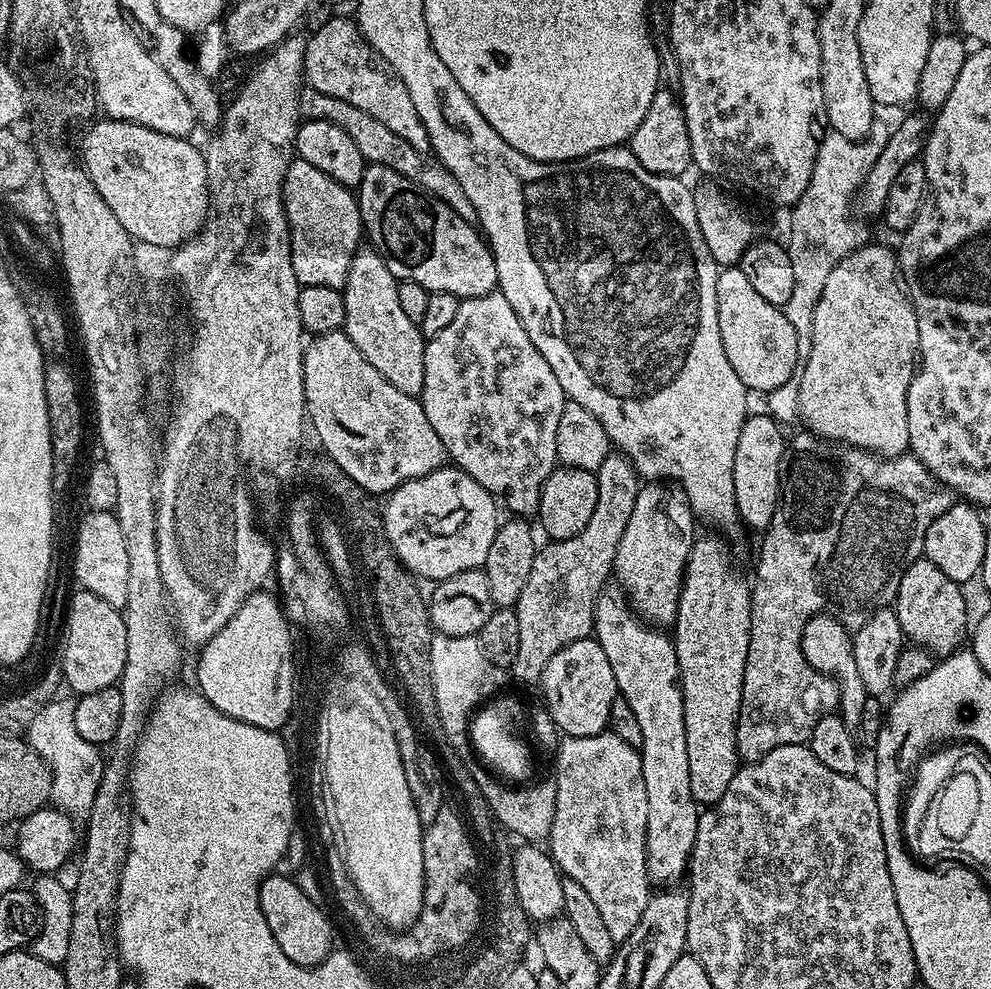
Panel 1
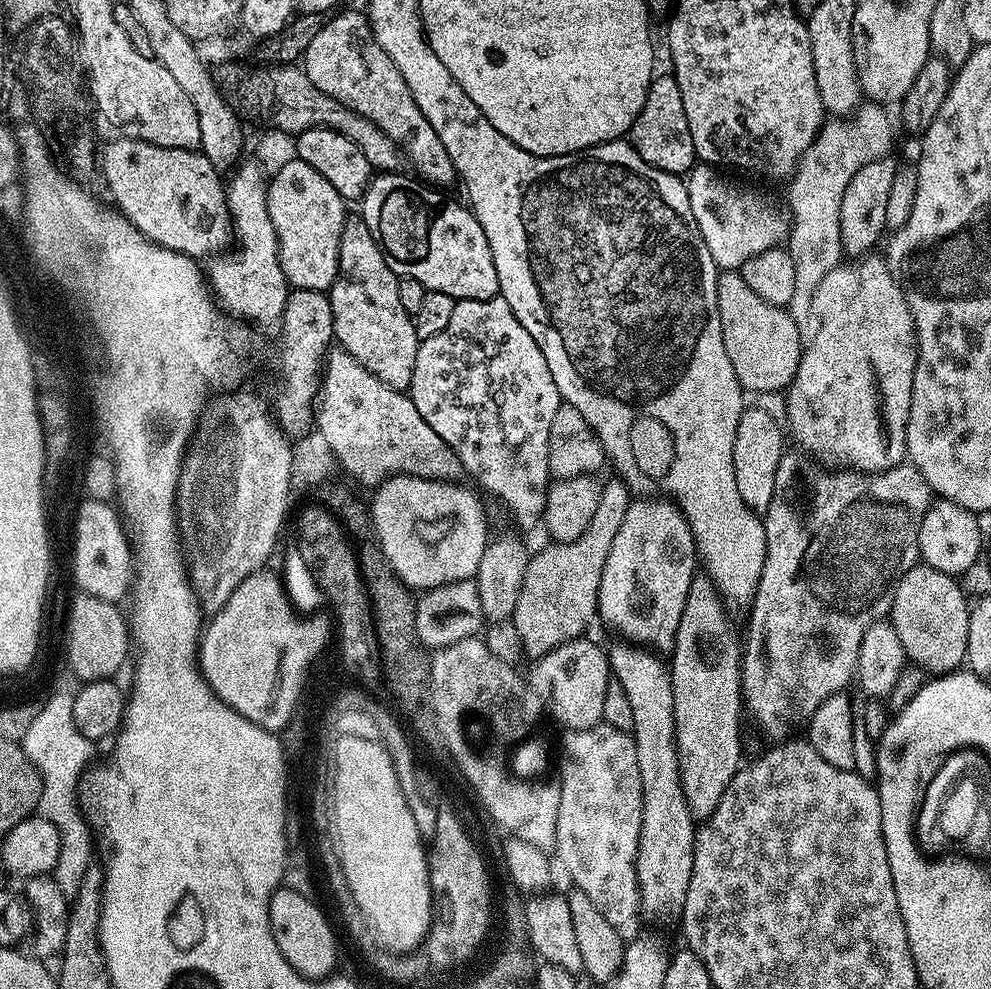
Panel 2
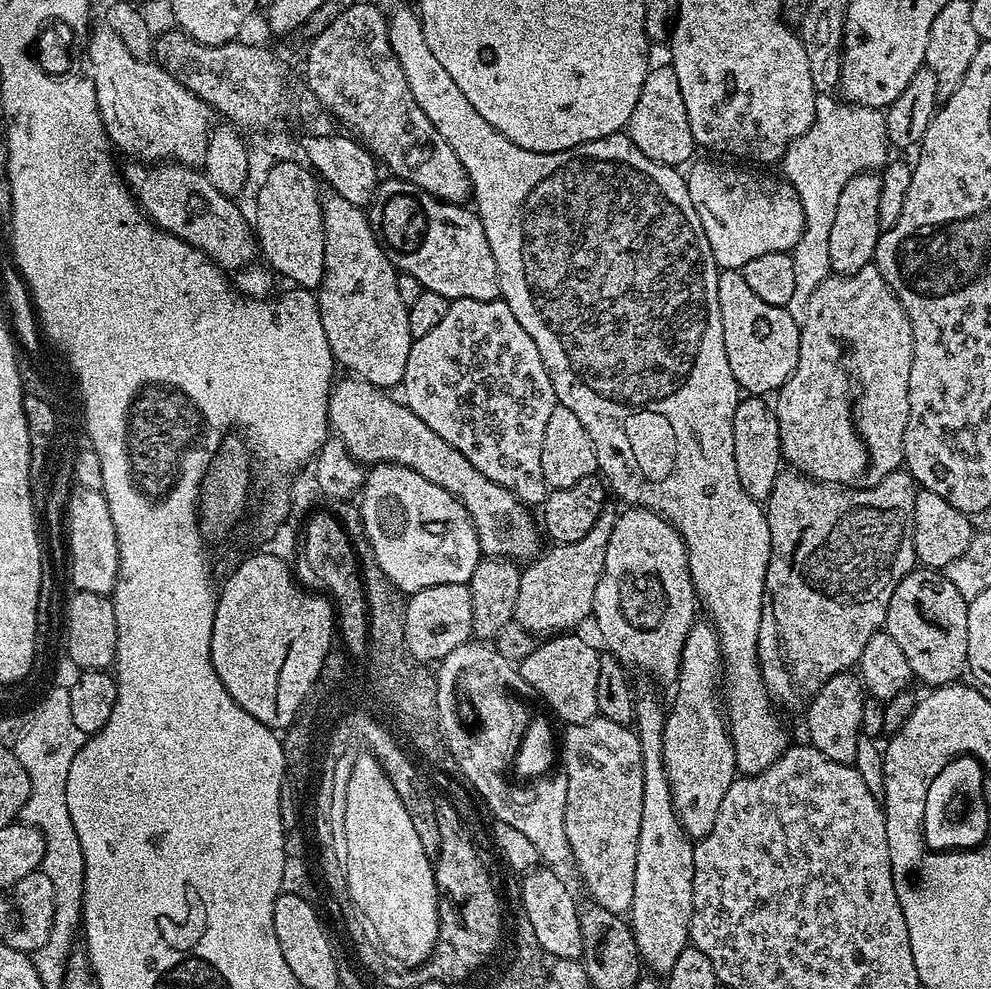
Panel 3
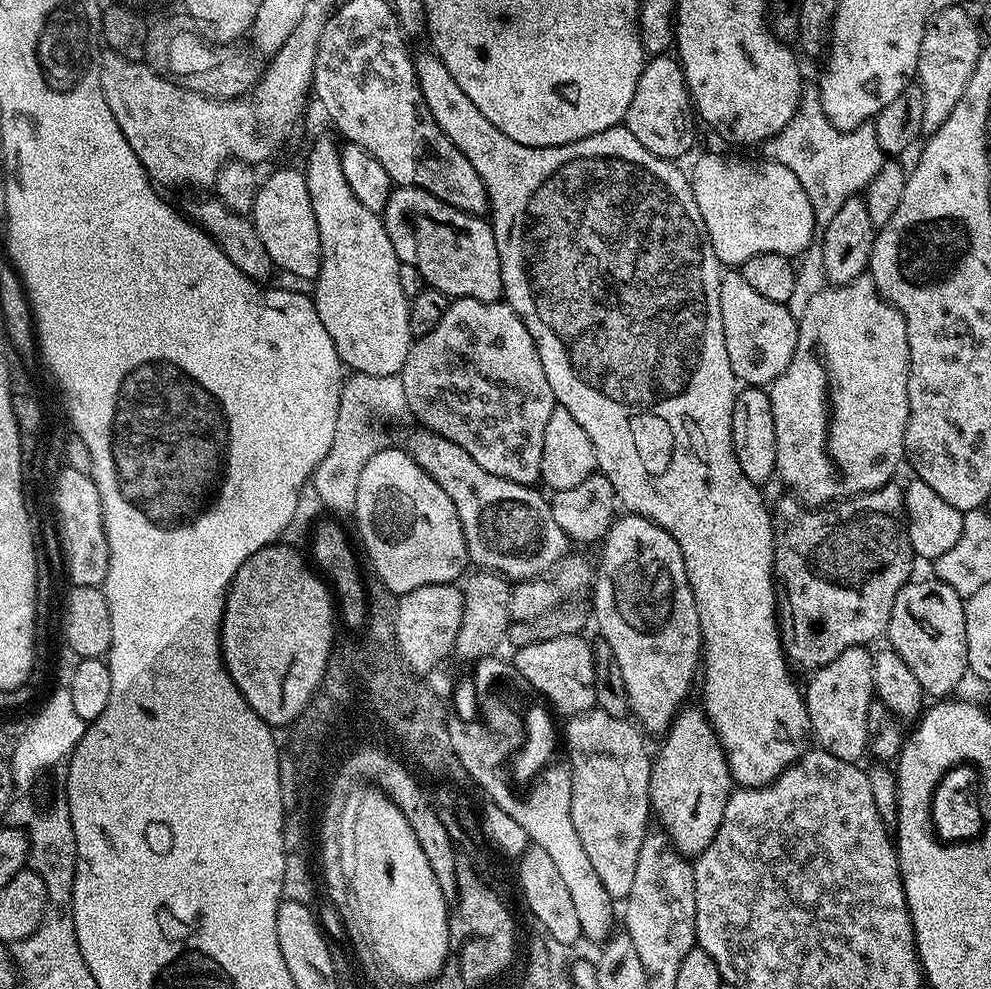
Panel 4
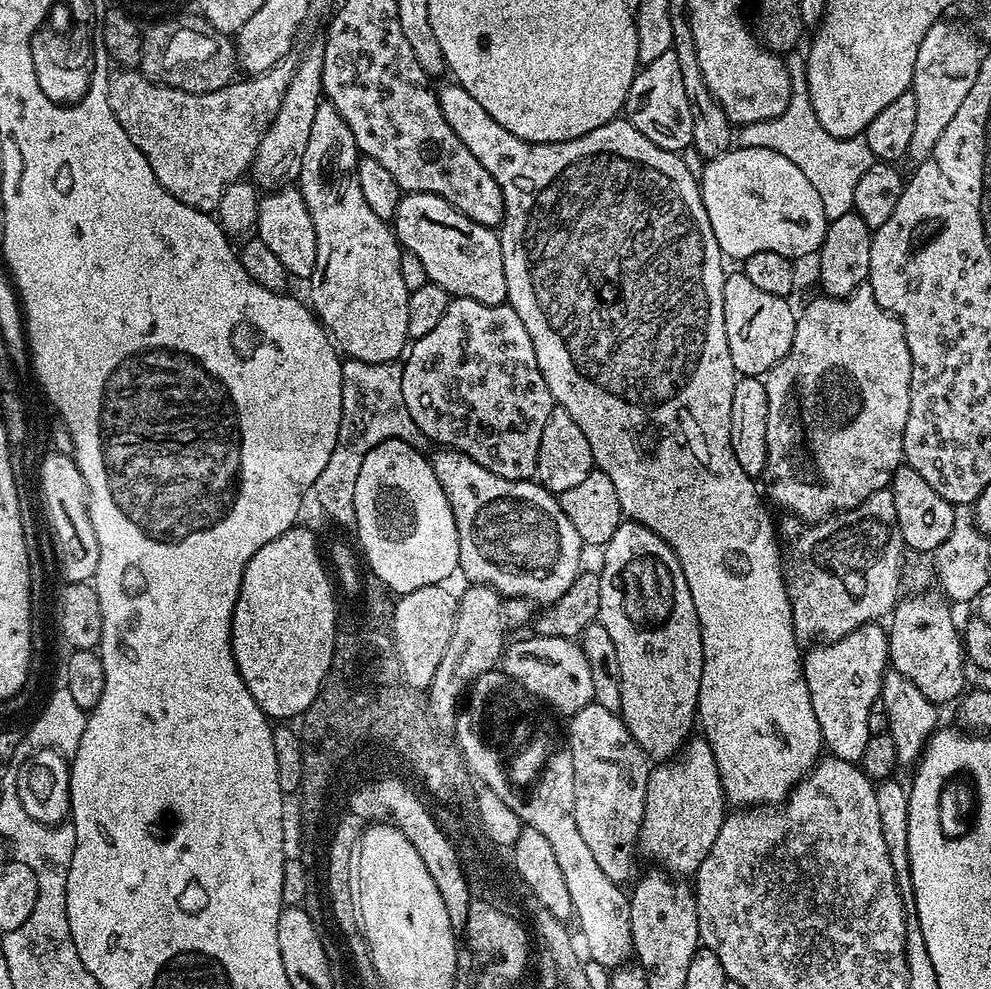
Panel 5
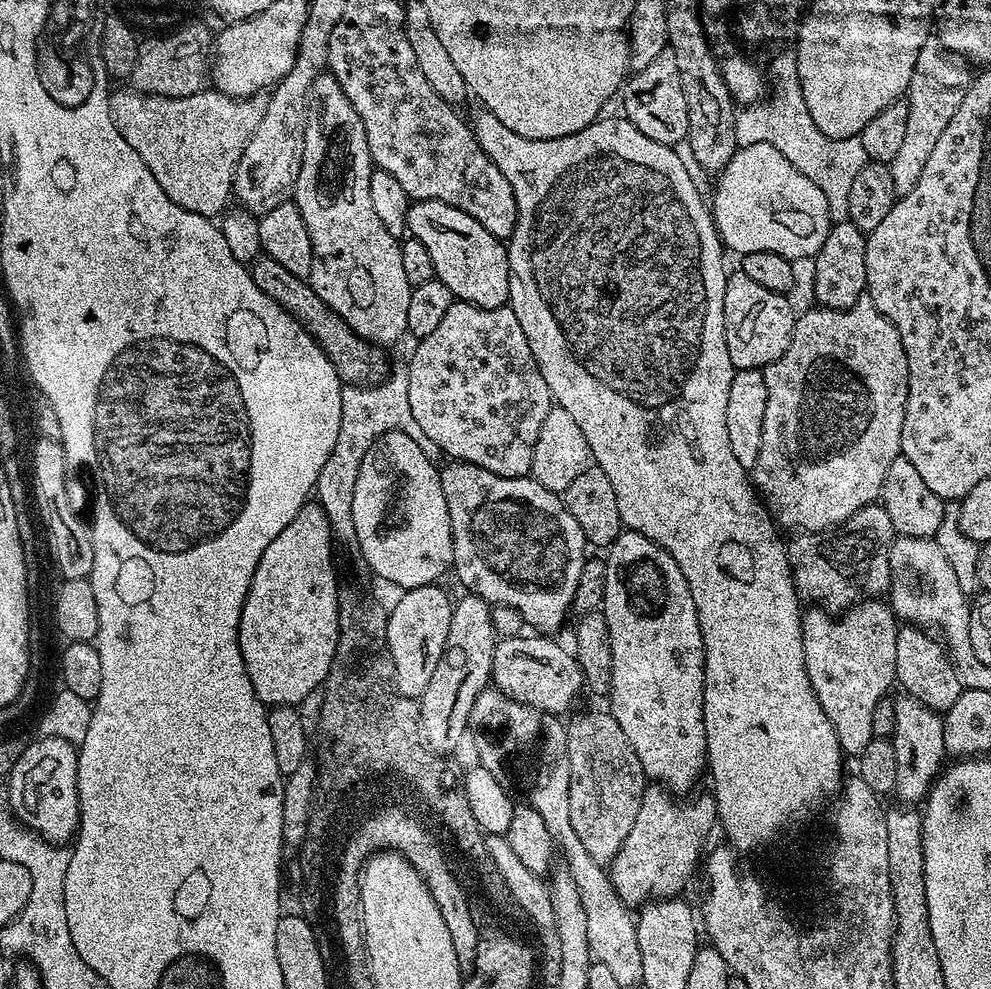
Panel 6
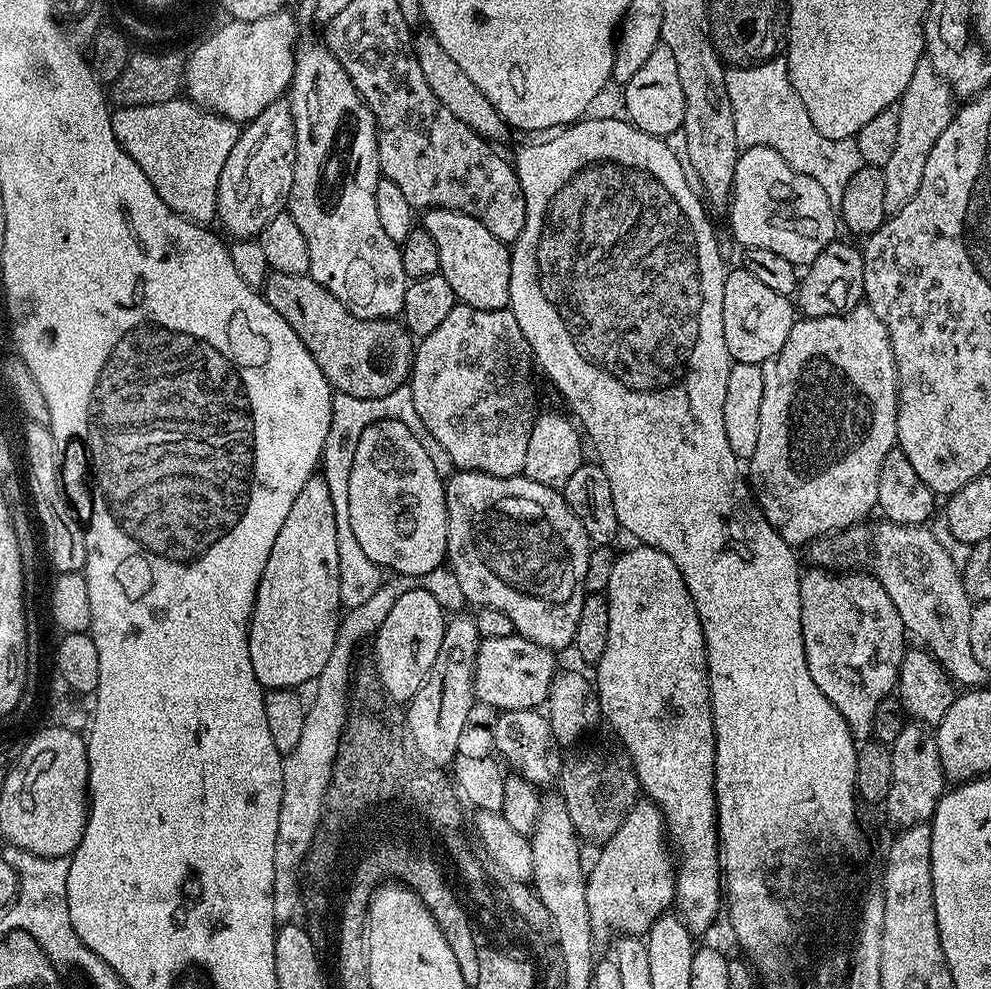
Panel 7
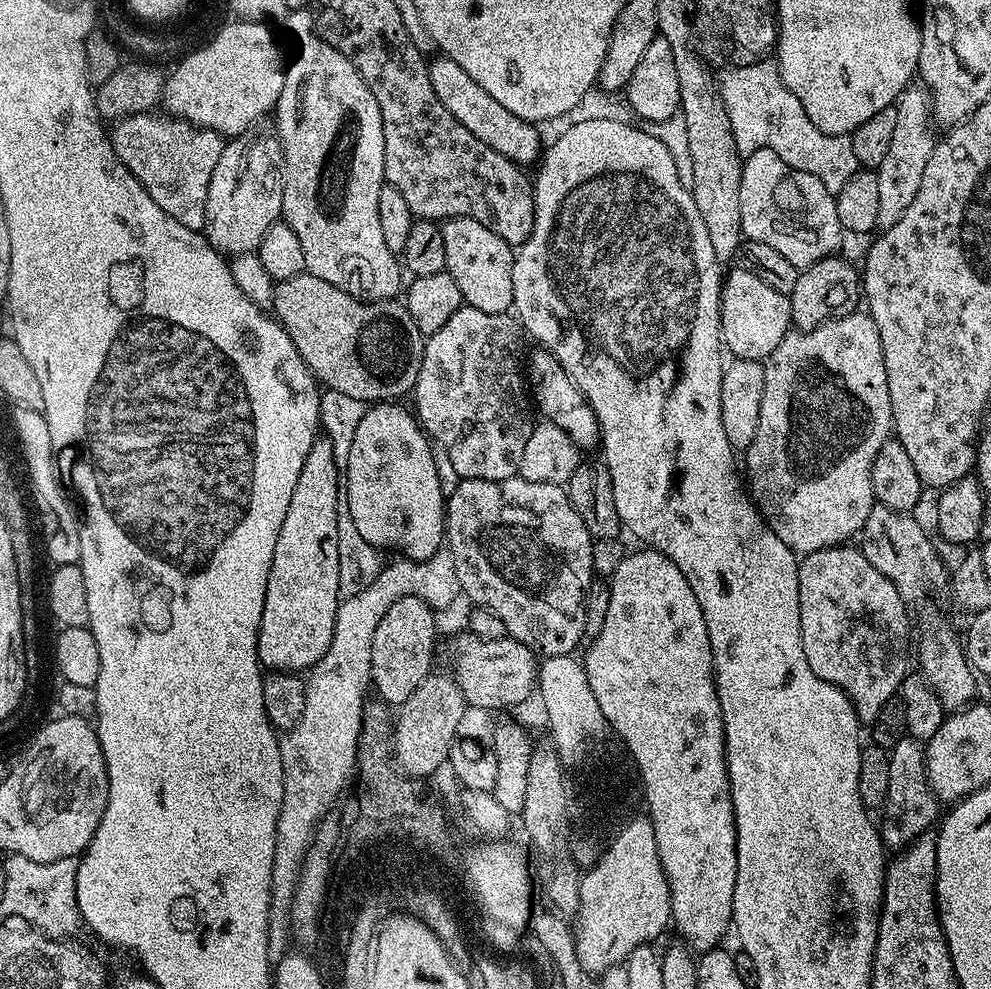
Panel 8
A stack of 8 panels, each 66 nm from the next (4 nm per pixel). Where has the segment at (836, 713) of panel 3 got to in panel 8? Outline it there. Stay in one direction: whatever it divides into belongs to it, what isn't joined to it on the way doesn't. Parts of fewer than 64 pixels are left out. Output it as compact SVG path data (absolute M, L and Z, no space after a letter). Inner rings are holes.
M837 546L835 548L823 548L817 552L809 552L798 563L798 602L800 603L800 637L802 638L802 650L806 650L806 662L810 662L810 670L818 674L826 682L838 686L848 695L849 702L854 706L856 716L861 722L870 722L878 718L878 710L885 702L893 699L899 693L900 685L909 675L908 660L910 664L910 640L908 644L908 610L909 605L899 596L894 582L886 578L885 574L876 570L863 556L859 547Z

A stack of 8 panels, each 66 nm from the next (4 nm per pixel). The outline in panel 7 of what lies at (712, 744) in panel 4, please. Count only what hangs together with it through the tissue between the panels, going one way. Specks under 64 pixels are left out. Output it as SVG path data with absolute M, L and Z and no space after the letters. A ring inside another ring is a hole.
M647 798L637 799L635 806L628 810L622 826L618 826L616 833L597 852L600 853L596 856L596 865L593 868L591 865L586 876L586 906L590 906L593 937L643 937L651 930L652 923L676 903L676 864L666 839L664 815L658 805Z

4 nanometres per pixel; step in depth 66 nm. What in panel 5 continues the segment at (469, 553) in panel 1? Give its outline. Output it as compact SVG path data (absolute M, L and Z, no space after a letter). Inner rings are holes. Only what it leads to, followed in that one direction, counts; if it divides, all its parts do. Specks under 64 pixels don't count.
M398 439L378 443L363 459L354 491L354 532L360 539L359 551L367 571L372 571L377 581L393 594L413 592L422 586L443 585L460 567L458 554L458 526L454 522L454 510L446 502L438 478L434 478L432 461L420 451Z

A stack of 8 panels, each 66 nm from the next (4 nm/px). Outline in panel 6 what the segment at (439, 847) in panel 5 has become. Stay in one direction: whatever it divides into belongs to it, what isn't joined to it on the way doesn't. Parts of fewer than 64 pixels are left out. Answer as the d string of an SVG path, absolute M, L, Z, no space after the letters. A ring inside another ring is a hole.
M390 812L390 814L384 814L376 820L366 822L361 830L357 831L350 846L347 846L346 851L341 855L341 859L346 861L346 874L354 874L356 868L363 870L370 856L385 850L403 855L423 878L424 884L430 890L431 898L434 899L435 905L441 911L446 930L450 932L450 942L453 943L454 954L458 955L460 969L464 972L469 971L473 958L476 956L477 942L482 935L472 914L470 896L465 887L455 880L453 875L448 874L446 864L438 852L439 849L412 820L408 820L406 816L402 816L398 812Z

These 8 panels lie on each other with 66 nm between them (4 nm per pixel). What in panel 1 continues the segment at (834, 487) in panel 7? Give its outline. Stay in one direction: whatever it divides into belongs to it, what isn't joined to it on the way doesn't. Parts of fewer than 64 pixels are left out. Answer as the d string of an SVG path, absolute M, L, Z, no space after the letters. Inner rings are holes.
M869 242L853 250L849 256L842 258L842 262L838 262L838 266L834 266L834 270L830 270L830 278L826 278L826 290L822 290L822 298L814 310L814 322L812 323L812 335L810 337L811 344L812 349L809 352L807 349L806 359L803 361L802 371L798 376L800 382L800 389L798 390L799 419L804 420L803 427L814 436L823 436L825 440L834 440L842 444L852 444L856 448L867 448L869 452L882 456L905 455L909 451L906 394L910 390L910 382L918 368L920 343L918 342L916 311L902 283L900 261L893 249L891 252L884 244Z

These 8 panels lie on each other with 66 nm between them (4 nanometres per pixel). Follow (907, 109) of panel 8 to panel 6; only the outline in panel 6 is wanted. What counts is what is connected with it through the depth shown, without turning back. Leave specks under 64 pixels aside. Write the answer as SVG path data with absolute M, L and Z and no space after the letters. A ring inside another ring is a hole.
M929 42L922 46L918 62L914 62L914 74L910 78L910 86L906 93L906 135L897 156L888 165L890 178L894 178L897 197L910 194L910 190L914 190L918 178L922 175L922 166L926 166L938 138L942 138L942 130L950 126L954 110L962 106L962 98L966 98L966 90L974 79L973 73L970 74L968 71L969 65L961 57L952 55L940 43Z

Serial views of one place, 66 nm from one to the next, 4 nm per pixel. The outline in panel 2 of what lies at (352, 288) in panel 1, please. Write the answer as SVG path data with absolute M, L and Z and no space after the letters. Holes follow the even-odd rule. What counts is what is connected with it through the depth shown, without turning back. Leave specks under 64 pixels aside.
M349 219L342 230L342 242L338 250L338 274L336 281L326 293L326 303L332 311L332 334L335 343L348 352L374 378L386 382L386 386L407 390L414 378L414 358L416 357L416 326L413 317L402 310L398 298L398 282L401 277L390 270L384 252L363 219Z

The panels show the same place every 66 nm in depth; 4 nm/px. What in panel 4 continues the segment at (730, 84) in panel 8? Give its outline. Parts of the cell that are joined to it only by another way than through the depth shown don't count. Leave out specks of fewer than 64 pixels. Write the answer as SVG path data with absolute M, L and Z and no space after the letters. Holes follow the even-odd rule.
M810 78L804 80L804 88L800 91L800 105L794 118L790 118L790 122L786 122L786 126L781 132L767 140L767 148L767 159L778 161L782 166L786 166L786 170L794 170L794 178L798 178L798 182L802 182L802 190L806 190L806 198L810 198L810 206L814 206L814 218L817 225L820 226L828 224L830 218L834 218L834 214L838 214L842 202L846 202L867 188L870 178L874 178L874 174L878 174L878 170L882 170L886 159L884 151L878 146L876 130L871 123L861 124L853 132L843 132L832 125L830 118L826 118L826 110L822 110L819 83Z

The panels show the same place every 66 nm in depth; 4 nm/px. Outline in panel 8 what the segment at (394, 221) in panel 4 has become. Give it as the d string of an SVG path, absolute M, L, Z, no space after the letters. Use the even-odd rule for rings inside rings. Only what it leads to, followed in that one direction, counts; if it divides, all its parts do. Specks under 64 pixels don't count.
M454 218L442 224L442 242L446 246L446 270L462 294L464 304L474 310L486 310L486 314L502 314L513 307L514 278L512 277L513 245L507 244L494 230L482 226L474 218Z

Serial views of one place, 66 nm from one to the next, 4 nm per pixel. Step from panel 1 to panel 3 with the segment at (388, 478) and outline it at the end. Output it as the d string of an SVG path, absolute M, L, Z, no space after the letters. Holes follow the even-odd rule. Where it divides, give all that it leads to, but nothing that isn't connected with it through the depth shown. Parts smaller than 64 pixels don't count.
M347 378L348 380L337 379L332 385L332 394L328 397L328 422L331 431L335 433L339 440L345 444L346 450L353 456L353 458L361 465L375 466L377 464L401 464L410 470L414 470L418 474L422 474L422 478L426 478L430 482L434 482L434 486L442 486L442 490L449 492L454 498L458 498L462 502L462 506L470 514L470 522L474 522L474 530L478 538L478 546L484 556L503 556L509 560L517 562L528 562L540 555L542 545L540 545L540 536L542 540L542 532L538 527L538 520L532 517L533 509L527 504L523 504L518 497L510 490L506 490L502 486L498 486L494 482L490 482L486 478L486 474L482 474L478 470L474 470L474 466L470 466L470 462L466 462L466 458L459 452L454 450L454 446L450 446L450 442L446 442L446 438L438 438L438 434L434 434L434 430L430 430L430 426L426 426L426 422L422 422L422 418L418 418L418 414L414 414L408 409L408 405L401 402L399 399L391 400L391 395L385 394L381 389L376 388L373 384L368 384L365 380L359 378Z

